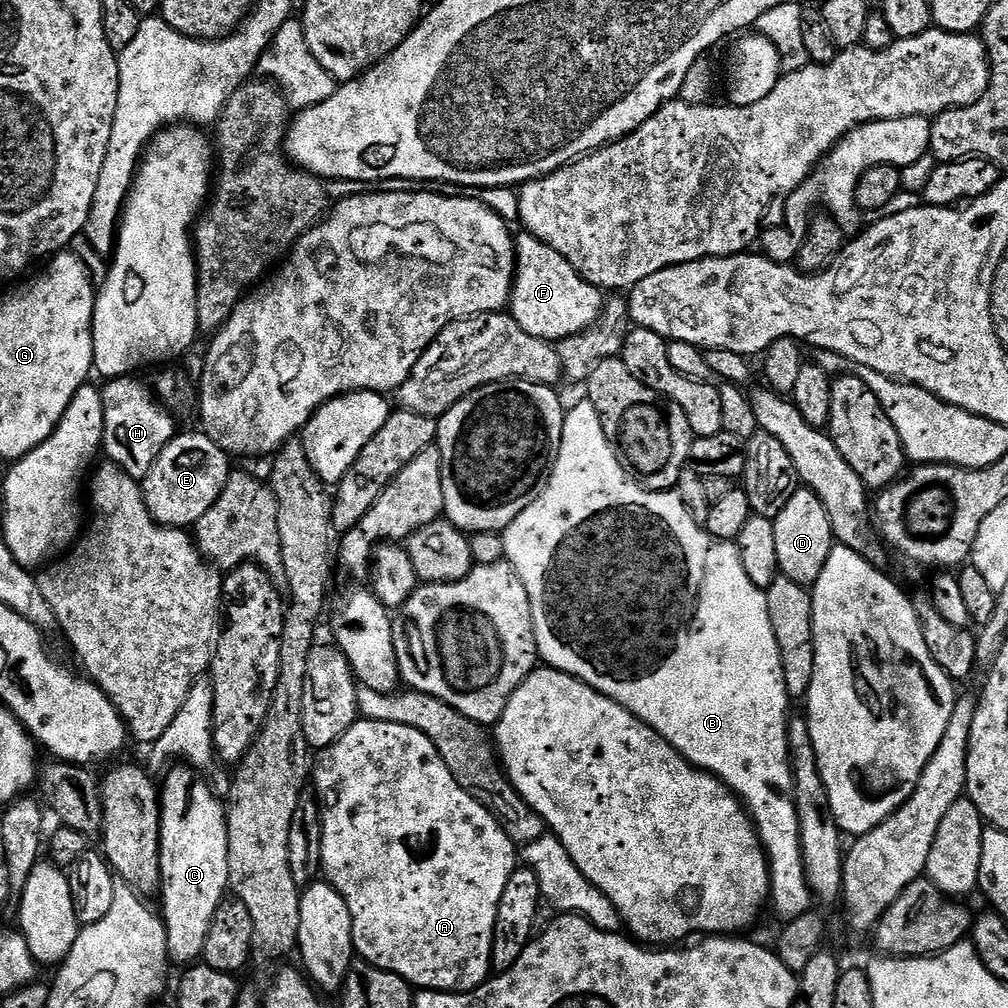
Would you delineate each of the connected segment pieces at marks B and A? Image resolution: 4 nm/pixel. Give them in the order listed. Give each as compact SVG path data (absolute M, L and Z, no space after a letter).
M580 398L573 408L571 405L565 411L562 442L556 450L546 483L539 489L536 499L530 502L530 506L526 506L526 510L522 510L522 514L518 514L518 518L514 518L514 522L510 522L510 526L504 529L502 535L507 563L511 564L518 574L522 586L526 586L539 659L547 667L575 676L611 703L613 700L614 703L621 704L626 711L633 712L639 723L653 728L670 747L677 748L688 763L718 777L727 788L732 789L742 801L748 815L752 817L756 831L760 834L760 843L768 855L772 888L770 902L782 918L781 921L788 923L811 911L814 897L805 878L796 802L794 800L788 804L788 773L793 771L793 762L788 749L790 699L786 682L783 681L782 658L779 656L778 642L775 640L774 628L767 612L765 589L756 588L754 582L747 577L737 545L714 539L707 530L694 522L694 518L687 512L686 506L675 491L651 492L649 488L640 487L621 464L616 449L602 430L598 410L594 410L587 398Z
M360 718L357 719L350 730L346 730L346 734L342 734L342 738L338 738L335 744L323 749L317 756L320 757L318 757L317 760L315 757L314 760L314 784L316 780L314 792L318 797L320 825L322 826L322 862L320 866L323 879L331 884L334 890L338 890L338 894L342 894L342 898L350 910L350 918L352 919L352 947L355 955L359 957L363 963L373 964L376 968L398 974L404 980L408 981L409 984L420 990L431 990L434 992L472 992L474 989L479 988L481 984L489 979L490 973L493 971L492 943L494 942L494 930L496 929L496 919L498 918L498 906L502 902L502 894L506 890L506 882L510 882L513 872L515 872L518 867L517 843L508 836L506 830L499 824L496 817L491 816L469 792L462 790L462 786L458 786L454 774L450 774L446 762L442 762L442 758L434 746L434 742L430 742L430 738L426 738L426 734L422 734L410 726L402 726L394 722L378 722L377 720L365 720Z

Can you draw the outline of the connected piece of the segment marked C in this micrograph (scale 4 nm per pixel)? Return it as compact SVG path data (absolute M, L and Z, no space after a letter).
M182 766L184 768L167 769L168 777L165 778L164 784L162 780L162 791L160 792L160 882L162 885L162 897L164 896L164 912L162 911L162 919L164 929L168 935L168 955L171 963L191 965L193 962L199 961L204 954L206 946L206 934L210 934L210 922L214 918L214 914L220 909L226 897L229 895L228 886L228 817L226 815L225 805L199 780L197 769L191 766Z

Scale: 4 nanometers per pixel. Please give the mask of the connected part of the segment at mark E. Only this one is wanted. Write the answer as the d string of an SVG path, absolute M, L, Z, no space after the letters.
M203 431L176 434L154 462L142 481L145 504L150 515L168 528L191 529L222 494L230 475L228 453Z

